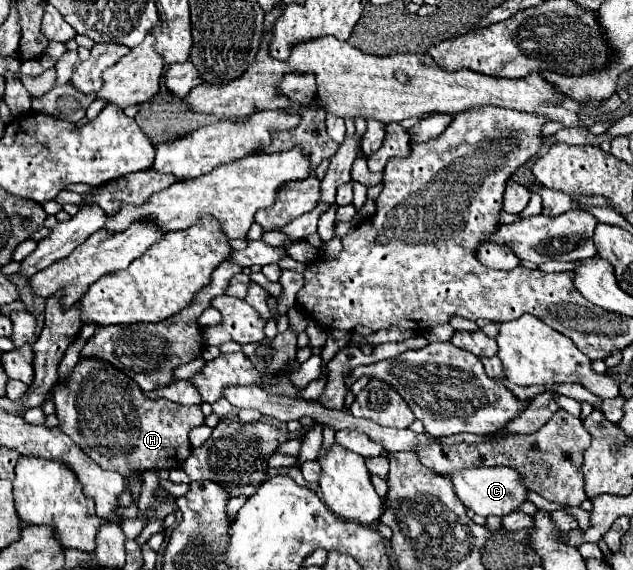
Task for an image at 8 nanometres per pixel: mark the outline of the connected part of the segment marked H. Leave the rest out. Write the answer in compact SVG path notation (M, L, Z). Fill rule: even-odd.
M81 359L69 375L67 385L57 383L53 387L53 403L61 421L61 431L67 433L103 469L117 471L123 477L149 469L181 467L191 455L191 443L187 435L193 427L203 425L205 419L199 405L179 405L169 399L145 399L143 391L133 379L127 379L121 371L101 359Z

